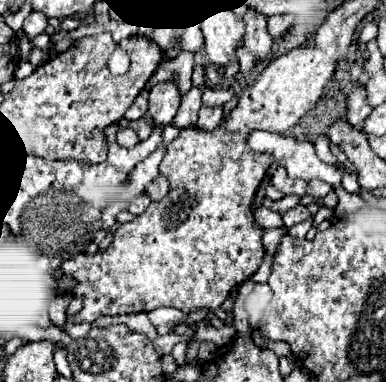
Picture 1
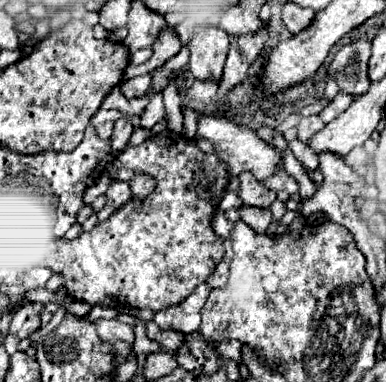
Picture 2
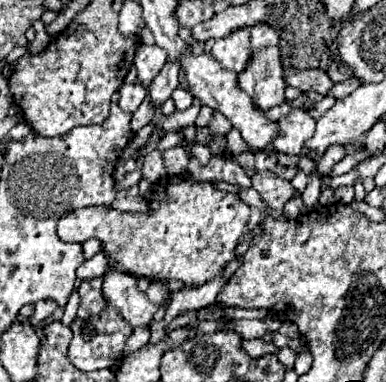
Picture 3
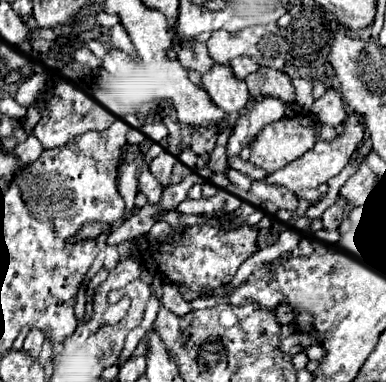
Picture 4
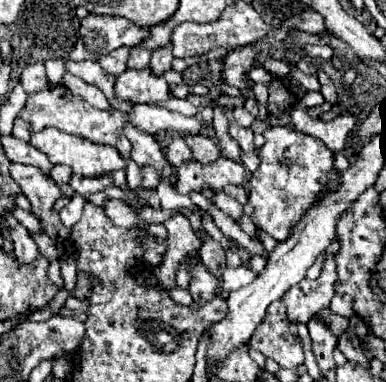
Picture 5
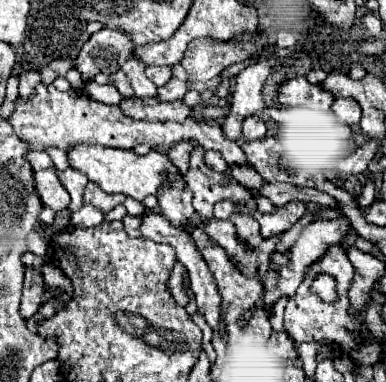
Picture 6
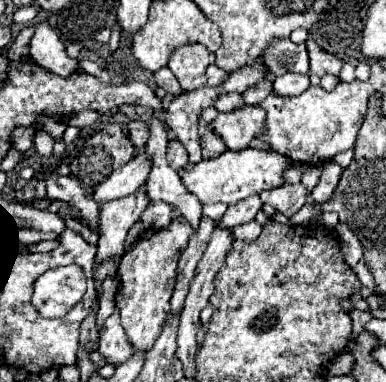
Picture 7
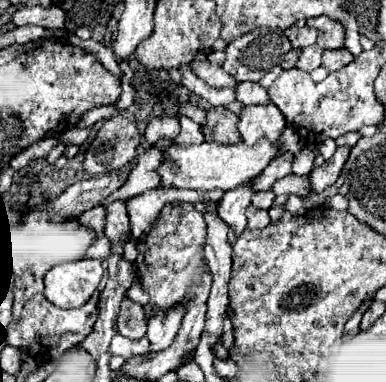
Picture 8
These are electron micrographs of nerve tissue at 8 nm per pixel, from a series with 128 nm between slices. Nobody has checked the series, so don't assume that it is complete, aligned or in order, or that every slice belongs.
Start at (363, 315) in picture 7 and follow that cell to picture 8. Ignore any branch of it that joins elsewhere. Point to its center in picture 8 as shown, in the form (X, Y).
(372, 315)

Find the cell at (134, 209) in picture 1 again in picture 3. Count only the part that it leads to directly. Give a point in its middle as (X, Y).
(154, 171)

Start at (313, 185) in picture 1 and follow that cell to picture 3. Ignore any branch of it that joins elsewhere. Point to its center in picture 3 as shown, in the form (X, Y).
(295, 128)

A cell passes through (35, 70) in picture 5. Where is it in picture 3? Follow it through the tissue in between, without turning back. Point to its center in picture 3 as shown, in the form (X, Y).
(342, 89)

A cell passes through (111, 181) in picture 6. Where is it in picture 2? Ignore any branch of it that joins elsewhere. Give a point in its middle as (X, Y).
(350, 129)

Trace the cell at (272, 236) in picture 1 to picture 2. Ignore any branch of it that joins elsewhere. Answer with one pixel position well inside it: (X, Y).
(222, 226)

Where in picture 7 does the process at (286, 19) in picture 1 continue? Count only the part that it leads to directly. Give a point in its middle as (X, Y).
(215, 75)

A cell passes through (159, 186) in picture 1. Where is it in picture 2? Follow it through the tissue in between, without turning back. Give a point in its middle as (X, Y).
(142, 186)

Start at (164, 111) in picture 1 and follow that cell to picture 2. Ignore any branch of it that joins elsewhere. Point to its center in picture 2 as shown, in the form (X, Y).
(139, 86)

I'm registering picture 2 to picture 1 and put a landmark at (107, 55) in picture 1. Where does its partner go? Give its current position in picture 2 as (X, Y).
(85, 46)

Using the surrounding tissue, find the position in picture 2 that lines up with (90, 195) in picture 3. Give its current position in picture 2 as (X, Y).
(65, 221)

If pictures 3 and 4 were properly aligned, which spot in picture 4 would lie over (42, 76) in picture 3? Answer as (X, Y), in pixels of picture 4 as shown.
(44, 85)

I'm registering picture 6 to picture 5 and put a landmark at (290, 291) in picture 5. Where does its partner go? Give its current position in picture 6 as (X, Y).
(299, 304)

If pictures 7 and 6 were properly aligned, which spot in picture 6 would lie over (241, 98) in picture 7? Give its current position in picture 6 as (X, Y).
(144, 98)

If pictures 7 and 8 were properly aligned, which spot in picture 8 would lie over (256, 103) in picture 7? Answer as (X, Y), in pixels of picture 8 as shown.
(265, 87)

